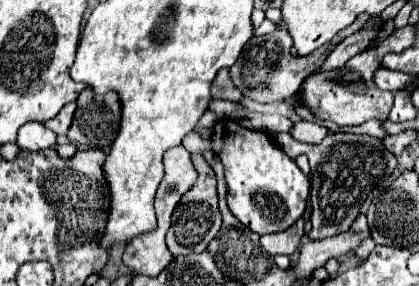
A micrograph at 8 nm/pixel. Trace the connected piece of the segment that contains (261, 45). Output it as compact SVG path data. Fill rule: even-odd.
M279 28L271 34L253 36L247 44L237 62L231 66L231 80L241 90L245 98L255 102L275 102L275 100L289 100L301 88L301 82L309 78L309 74L317 72L325 62L329 48L317 48L309 56L291 56L291 38L289 32Z

